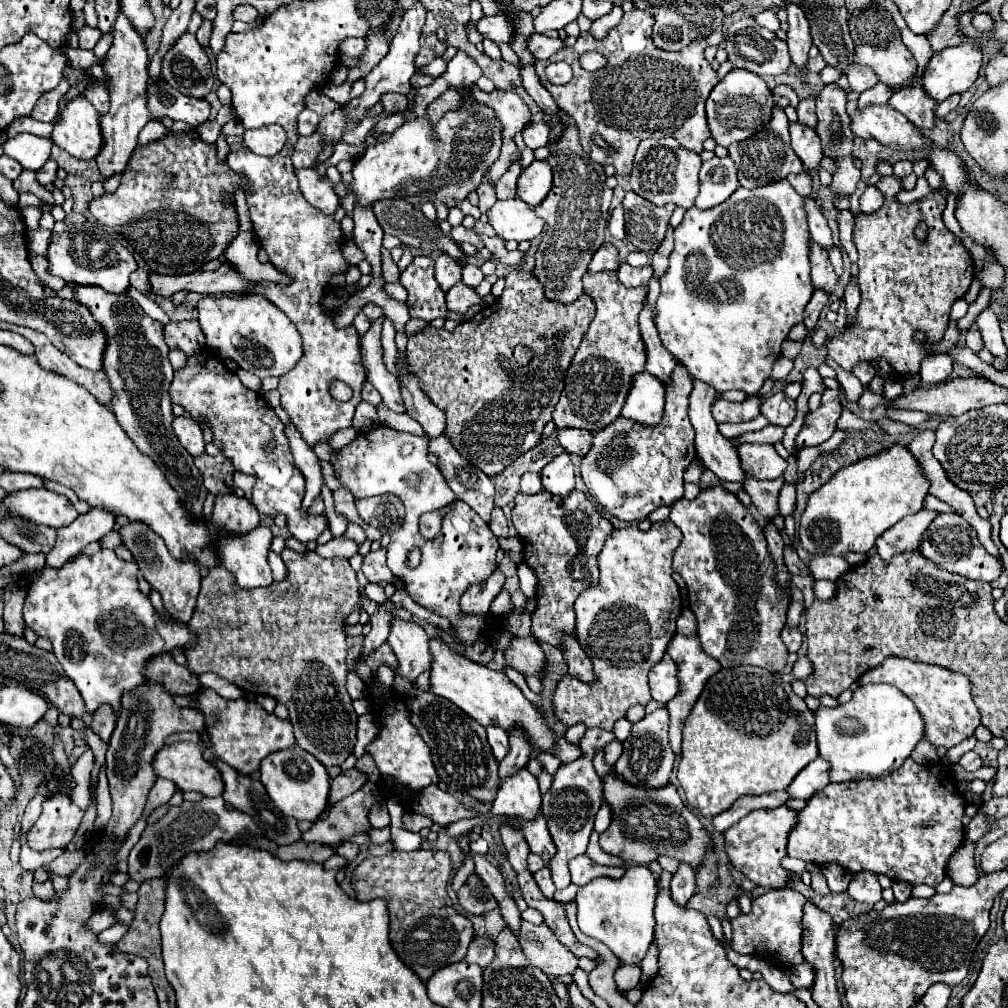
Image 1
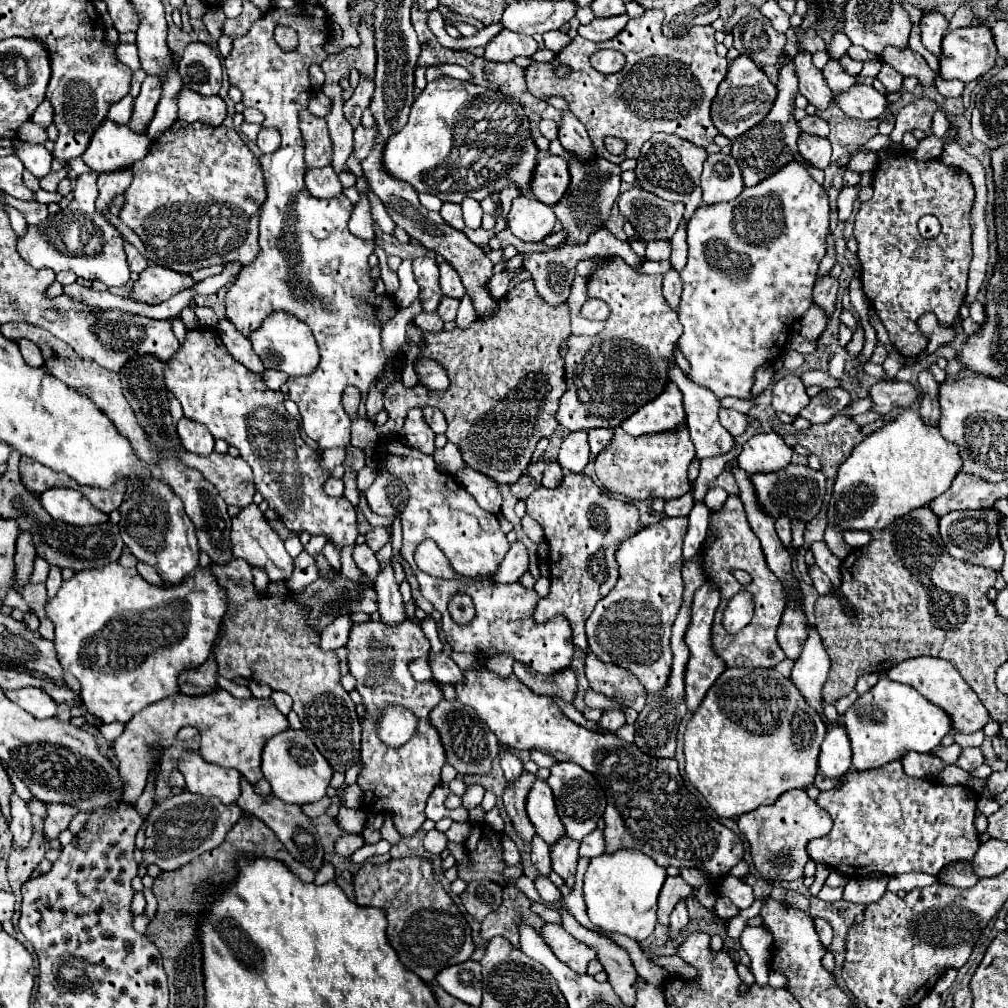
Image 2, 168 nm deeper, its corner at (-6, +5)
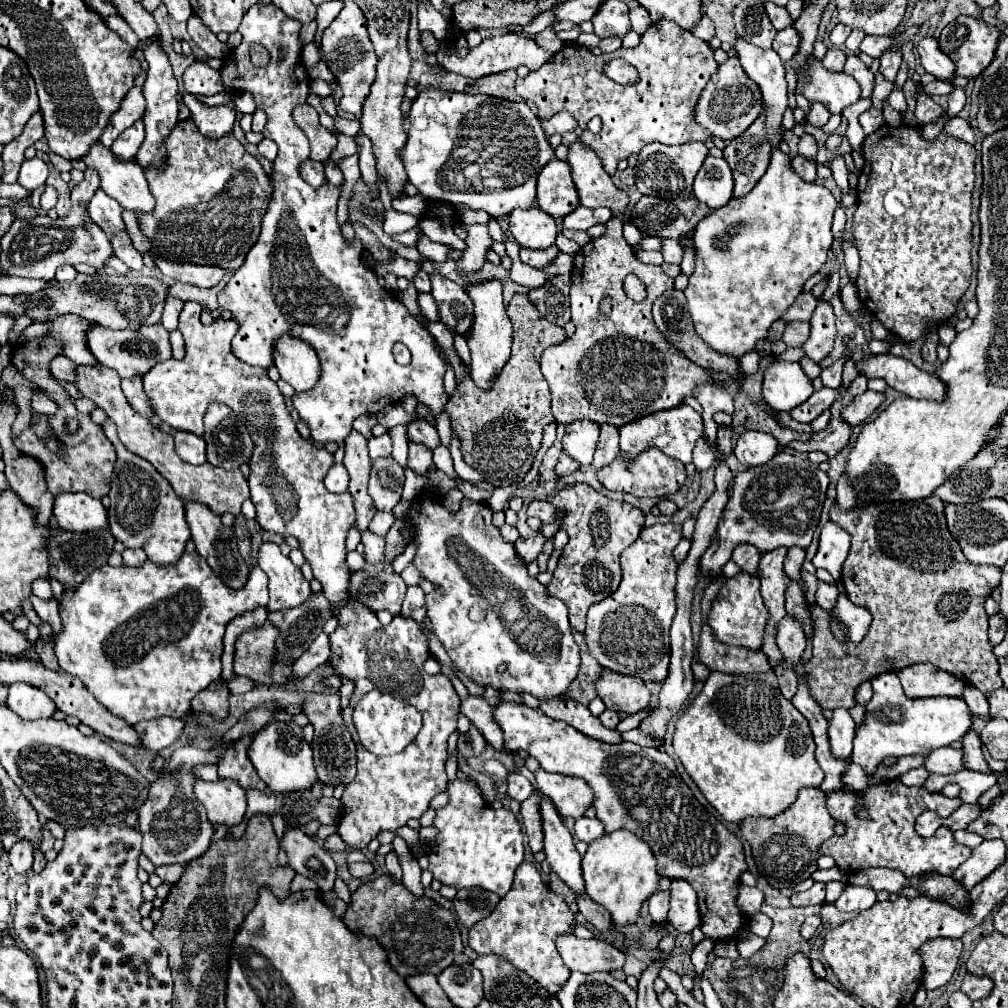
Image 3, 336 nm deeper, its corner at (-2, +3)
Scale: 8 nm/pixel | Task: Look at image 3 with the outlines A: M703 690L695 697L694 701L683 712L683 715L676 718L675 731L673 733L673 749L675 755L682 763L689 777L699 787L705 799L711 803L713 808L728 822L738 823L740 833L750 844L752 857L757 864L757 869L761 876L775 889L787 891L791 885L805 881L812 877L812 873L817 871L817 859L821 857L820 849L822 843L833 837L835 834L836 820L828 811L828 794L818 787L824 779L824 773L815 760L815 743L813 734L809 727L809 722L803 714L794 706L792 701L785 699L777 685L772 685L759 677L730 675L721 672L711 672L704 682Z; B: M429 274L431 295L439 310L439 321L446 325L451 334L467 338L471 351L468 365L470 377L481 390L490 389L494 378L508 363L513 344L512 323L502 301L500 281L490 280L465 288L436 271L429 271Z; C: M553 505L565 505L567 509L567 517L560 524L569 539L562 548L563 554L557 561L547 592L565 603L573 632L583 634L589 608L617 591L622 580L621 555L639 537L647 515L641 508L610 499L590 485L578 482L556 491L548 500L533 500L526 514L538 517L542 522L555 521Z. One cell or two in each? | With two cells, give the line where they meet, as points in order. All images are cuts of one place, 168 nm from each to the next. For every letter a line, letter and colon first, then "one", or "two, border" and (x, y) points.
A: two, border (817, 787), (805, 786), (798, 792), (796, 799), (775, 816), (748, 817), (739, 824)
B: two, border (466, 288), (466, 293), (473, 303), (473, 318), (469, 326), (467, 338)
C: one

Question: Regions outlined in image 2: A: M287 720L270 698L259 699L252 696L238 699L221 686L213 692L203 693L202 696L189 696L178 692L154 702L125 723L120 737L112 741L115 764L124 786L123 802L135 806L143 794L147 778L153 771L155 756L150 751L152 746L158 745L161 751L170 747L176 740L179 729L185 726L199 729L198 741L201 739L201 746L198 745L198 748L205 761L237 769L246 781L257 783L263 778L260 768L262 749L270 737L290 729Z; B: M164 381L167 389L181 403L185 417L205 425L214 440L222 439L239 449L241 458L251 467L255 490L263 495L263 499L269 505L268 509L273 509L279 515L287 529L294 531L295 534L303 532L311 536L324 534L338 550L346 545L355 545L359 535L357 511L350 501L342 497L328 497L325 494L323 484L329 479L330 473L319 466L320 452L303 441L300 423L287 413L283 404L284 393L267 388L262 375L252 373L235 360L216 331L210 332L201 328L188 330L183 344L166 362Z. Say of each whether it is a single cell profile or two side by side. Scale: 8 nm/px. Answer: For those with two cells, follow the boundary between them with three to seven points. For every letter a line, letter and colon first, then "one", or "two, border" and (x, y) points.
A: one
B: one

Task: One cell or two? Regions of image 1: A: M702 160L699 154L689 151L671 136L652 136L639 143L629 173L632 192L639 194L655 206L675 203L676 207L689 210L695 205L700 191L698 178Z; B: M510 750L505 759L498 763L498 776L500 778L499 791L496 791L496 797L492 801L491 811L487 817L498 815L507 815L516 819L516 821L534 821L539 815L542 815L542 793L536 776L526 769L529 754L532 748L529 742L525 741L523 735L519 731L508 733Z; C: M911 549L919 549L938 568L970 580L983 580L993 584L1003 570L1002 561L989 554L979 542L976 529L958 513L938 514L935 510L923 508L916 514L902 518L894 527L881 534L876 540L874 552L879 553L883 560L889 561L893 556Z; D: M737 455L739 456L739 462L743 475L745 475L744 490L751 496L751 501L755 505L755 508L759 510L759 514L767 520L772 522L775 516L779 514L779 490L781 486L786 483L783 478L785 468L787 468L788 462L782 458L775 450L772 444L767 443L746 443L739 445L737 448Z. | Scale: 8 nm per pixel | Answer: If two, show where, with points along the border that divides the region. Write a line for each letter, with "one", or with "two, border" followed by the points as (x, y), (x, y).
A: one
B: two, border (525, 767), (512, 774), (500, 783)
C: two, border (938, 514), (922, 534), (918, 548)
D: two, border (746, 477), (750, 476), (767, 480), (772, 480), (779, 476), (782, 477)

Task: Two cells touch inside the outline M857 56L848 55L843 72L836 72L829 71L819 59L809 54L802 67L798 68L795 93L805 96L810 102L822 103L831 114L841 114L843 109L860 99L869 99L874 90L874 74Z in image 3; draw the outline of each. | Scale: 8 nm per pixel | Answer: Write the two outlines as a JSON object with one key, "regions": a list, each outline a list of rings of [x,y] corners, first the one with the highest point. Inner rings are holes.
{"regions":[[[[809,54],[802,67],[798,68],[795,93],[805,96],[810,102],[822,103],[831,114],[841,114],[843,109],[860,100],[862,89],[851,75],[844,72],[829,71],[819,59],[813,54]]],[[[857,54],[848,55],[843,72],[851,75],[862,89],[860,99],[869,99],[874,90],[874,74]]]]}

